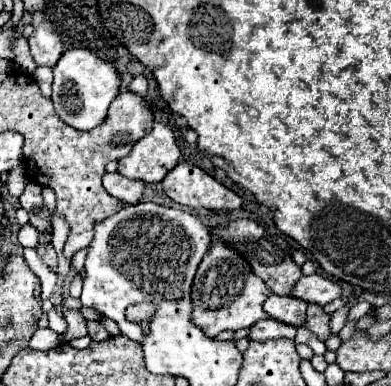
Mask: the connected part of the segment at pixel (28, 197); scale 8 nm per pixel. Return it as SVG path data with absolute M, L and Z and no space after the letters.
M29 182L23 190L23 194L19 196L19 204L23 210L27 212L37 212L43 208L43 196L41 196L41 186Z

